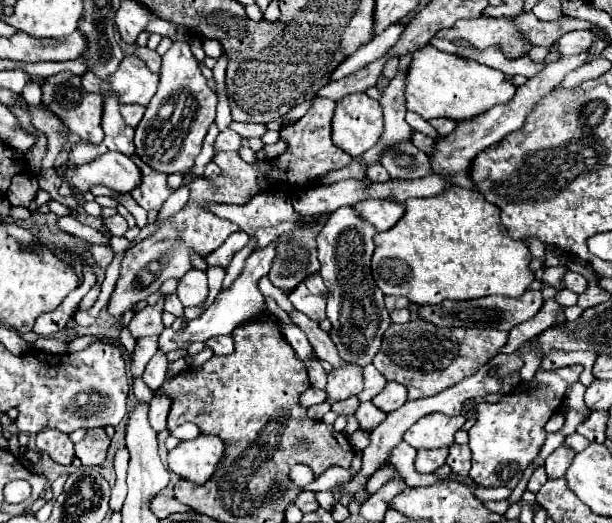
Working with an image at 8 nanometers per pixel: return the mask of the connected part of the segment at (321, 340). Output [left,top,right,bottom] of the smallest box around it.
[289,310,345,368]

